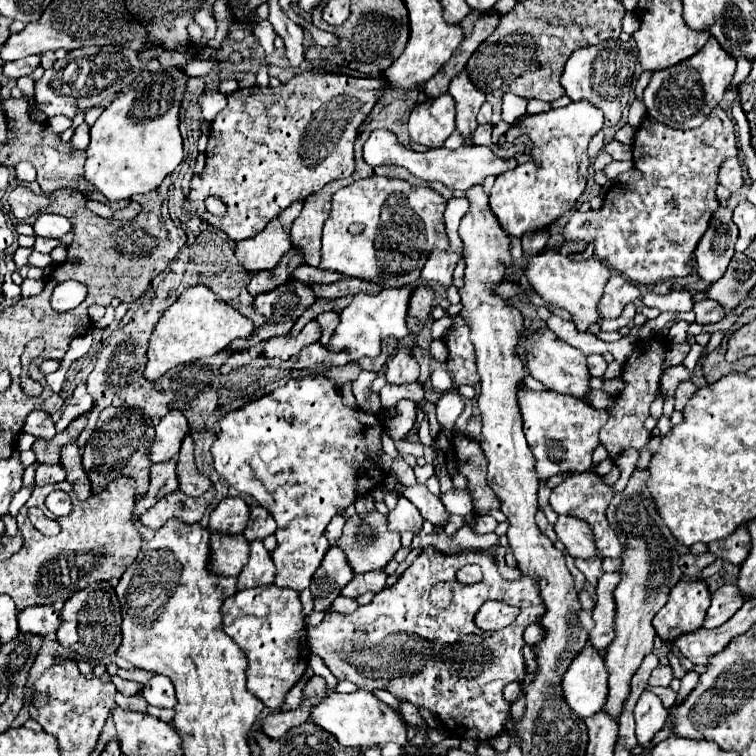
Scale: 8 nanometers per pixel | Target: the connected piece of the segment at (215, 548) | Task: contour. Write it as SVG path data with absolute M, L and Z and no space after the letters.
M210 534L212 572L222 576L238 576L250 556L250 544L244 536L218 536Z

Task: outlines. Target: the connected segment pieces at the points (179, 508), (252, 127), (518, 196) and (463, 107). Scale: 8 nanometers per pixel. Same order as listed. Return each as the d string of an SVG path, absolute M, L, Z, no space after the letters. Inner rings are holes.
M210 488L200 498L190 498L176 490L158 500L148 512L144 512L140 516L140 522L152 530L162 528L162 524L166 524L170 518L180 518L186 524L196 524L200 522L212 500L214 500L214 488Z
M304 70L278 88L252 86L228 94L228 106L210 124L206 166L190 180L190 194L182 202L182 212L188 218L206 220L228 234L230 240L240 242L262 232L262 228L266 228L266 224L284 212L284 208L292 202L306 200L332 180L348 178L354 172L352 144L358 136L360 124L382 96L382 86L384 82L376 78L352 78ZM208 196L220 198L230 212L226 212L222 218L210 214L204 206Z
M570 102L564 108L552 108L544 114L528 114L504 134L506 142L522 134L534 140L532 158L526 164L502 172L490 190L492 212L508 236L522 236L528 230L546 228L576 206L588 180L588 142L602 126L604 114L598 108L590 102Z
M460 72L460 76L456 76L452 80L448 94L456 102L456 128L462 134L464 144L466 146L474 146L472 132L478 126L476 112L486 102L486 96L478 88L474 88L474 84L470 82L470 78L468 78L466 72Z

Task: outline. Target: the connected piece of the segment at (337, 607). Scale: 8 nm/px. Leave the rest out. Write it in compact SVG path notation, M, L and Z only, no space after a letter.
M339 595L336 600L334 600L332 610L343 614L351 614L356 610L356 608L358 608L358 606L356 598Z

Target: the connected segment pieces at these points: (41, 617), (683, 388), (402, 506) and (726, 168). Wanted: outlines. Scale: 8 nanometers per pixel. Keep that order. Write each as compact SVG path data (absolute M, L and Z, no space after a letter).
M32 606L18 614L20 632L34 636L50 636L58 630L62 622L62 614L52 606Z
M690 380L680 382L680 384L678 384L678 388L676 388L676 394L674 394L674 400L676 400L674 410L684 410L686 402L692 398L692 394L694 394L694 392L696 392L696 386L694 386Z
M398 498L398 504L394 510L388 512L388 524L390 524L390 530L396 530L396 532L404 532L404 530L412 530L412 532L418 532L424 524L418 508L406 500L406 498Z
M730 158L730 160L726 160L726 162L722 164L722 168L720 168L718 178L720 178L720 184L726 186L730 192L740 190L740 188L742 188L744 170L742 170L742 166L738 164L738 158Z

